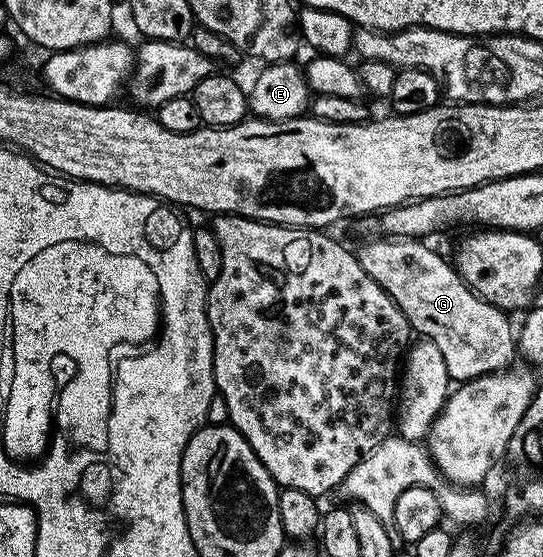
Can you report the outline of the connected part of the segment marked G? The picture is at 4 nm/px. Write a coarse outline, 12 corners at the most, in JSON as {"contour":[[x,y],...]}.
{"contour":[[374,237],[356,254],[451,380],[507,370],[511,316],[449,258]]}

